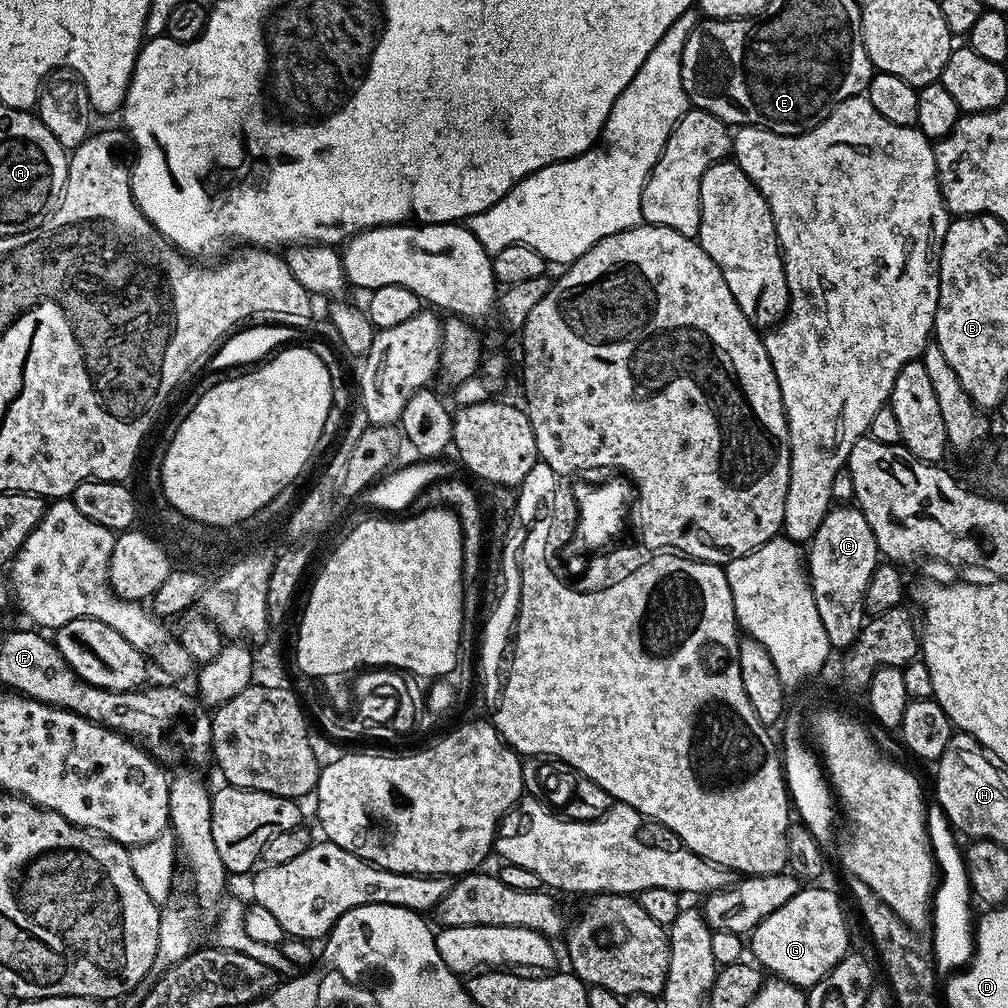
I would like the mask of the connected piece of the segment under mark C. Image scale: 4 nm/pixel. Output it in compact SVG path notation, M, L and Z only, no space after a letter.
M855 506L829 508L822 526L818 526L814 538L807 545L806 571L814 594L814 606L818 606L826 638L830 638L833 649L847 650L864 628L864 595L877 563L874 530L870 530L866 514Z

